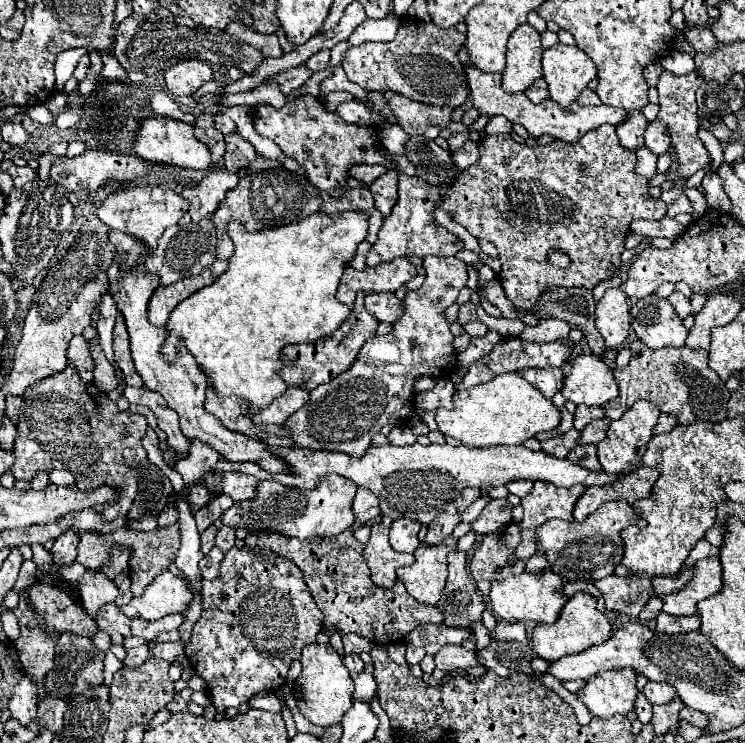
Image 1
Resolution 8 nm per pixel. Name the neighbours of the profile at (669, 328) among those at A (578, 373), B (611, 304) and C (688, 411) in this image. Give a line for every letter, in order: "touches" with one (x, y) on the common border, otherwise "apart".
A: apart
B: touches (630, 317)
C: touches (658, 348)

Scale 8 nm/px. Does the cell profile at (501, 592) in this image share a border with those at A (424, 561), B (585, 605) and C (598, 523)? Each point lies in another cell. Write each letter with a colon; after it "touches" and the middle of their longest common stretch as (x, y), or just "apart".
A: apart
B: touches (557, 617)
C: touches (555, 573)

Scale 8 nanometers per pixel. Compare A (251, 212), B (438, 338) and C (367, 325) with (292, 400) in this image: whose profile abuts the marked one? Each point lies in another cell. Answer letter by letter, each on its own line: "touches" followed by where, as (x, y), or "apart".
A: apart
B: touches (299, 409)
C: touches (300, 387)

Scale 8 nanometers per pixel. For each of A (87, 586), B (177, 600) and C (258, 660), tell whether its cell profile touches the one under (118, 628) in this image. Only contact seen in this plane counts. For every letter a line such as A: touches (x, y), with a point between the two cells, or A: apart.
A: touches (102, 607)
B: touches (124, 614)
C: apart

